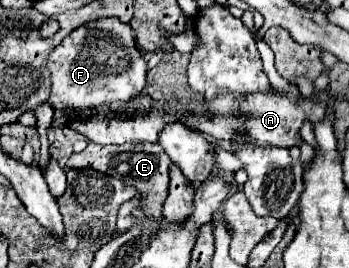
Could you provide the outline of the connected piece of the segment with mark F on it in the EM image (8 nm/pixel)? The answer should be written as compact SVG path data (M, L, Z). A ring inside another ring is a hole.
M99 18L97 22L89 22L89 26L79 26L61 44L57 44L49 52L49 74L51 74L51 94L47 98L49 106L53 108L53 122L49 130L65 128L77 122L85 110L101 110L101 106L109 106L109 110L117 110L125 102L145 94L147 86L147 60L145 52L137 46L133 38L133 30L129 24L117 22L117 18Z

